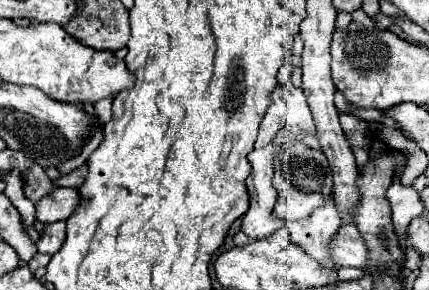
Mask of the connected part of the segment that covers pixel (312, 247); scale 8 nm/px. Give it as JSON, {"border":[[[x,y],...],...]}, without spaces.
{"border":[[[331,194],[329,200],[325,200],[325,206],[317,208],[313,216],[307,216],[305,220],[297,220],[297,222],[287,222],[285,226],[289,228],[291,240],[299,244],[309,256],[313,256],[315,260],[327,266],[333,266],[333,260],[329,258],[327,242],[341,226],[341,216],[337,216],[337,208],[333,204]]]}

